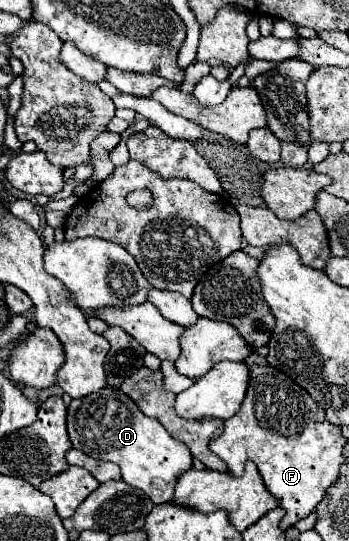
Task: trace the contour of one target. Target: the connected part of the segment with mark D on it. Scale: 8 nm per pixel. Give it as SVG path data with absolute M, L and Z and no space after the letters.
M105 386L85 398L71 400L67 408L67 432L73 448L83 450L95 460L115 462L121 468L123 480L143 490L153 504L169 502L179 476L191 468L193 456L185 442L171 436L159 420L145 416L119 388Z

